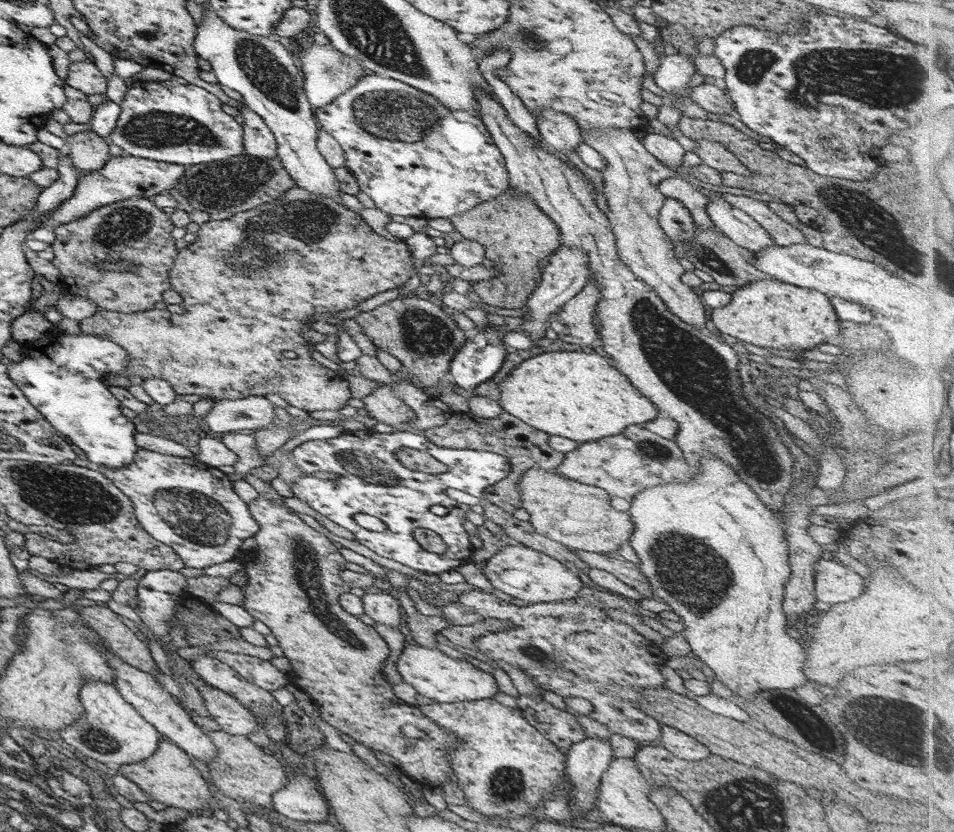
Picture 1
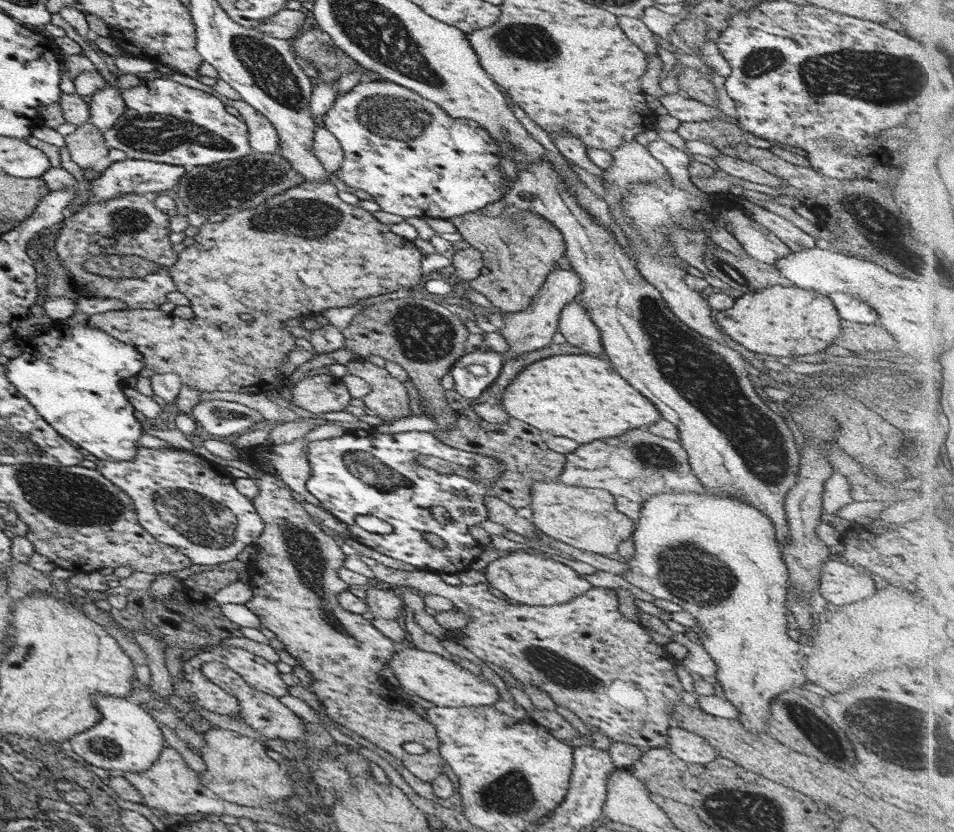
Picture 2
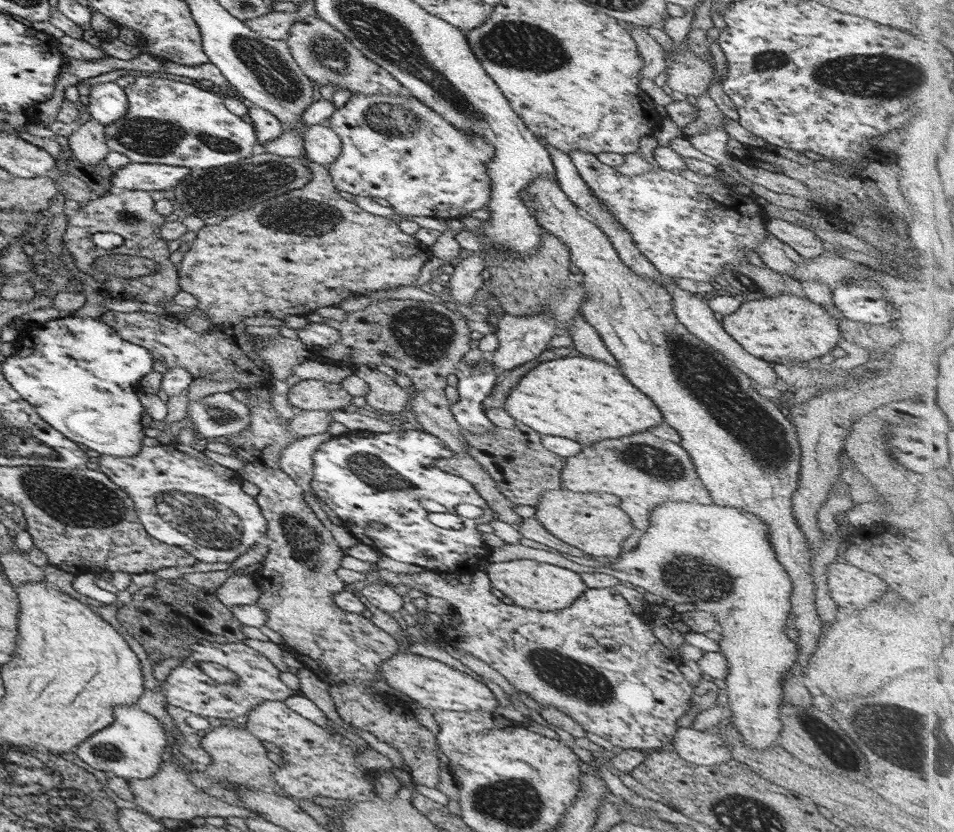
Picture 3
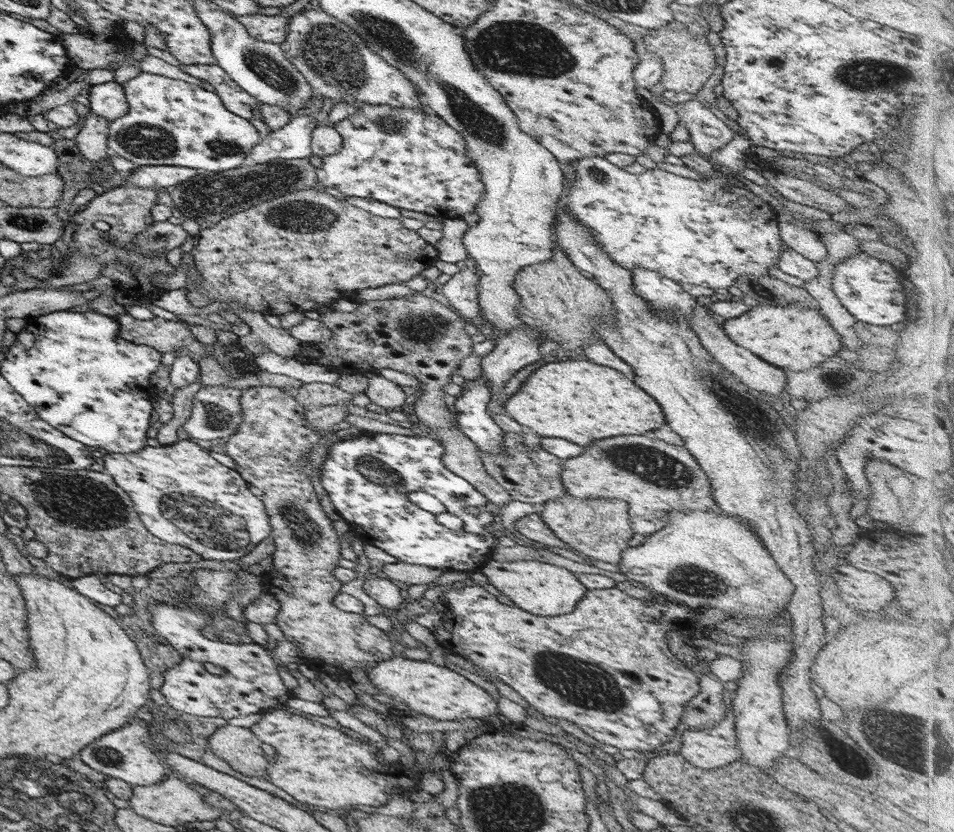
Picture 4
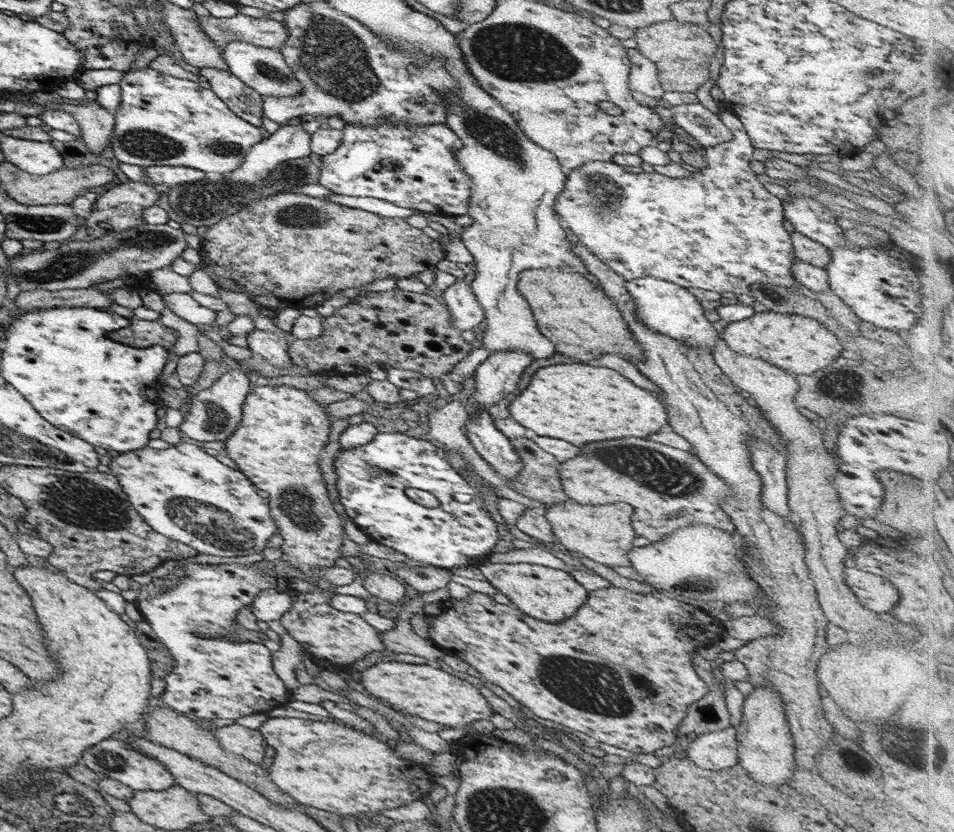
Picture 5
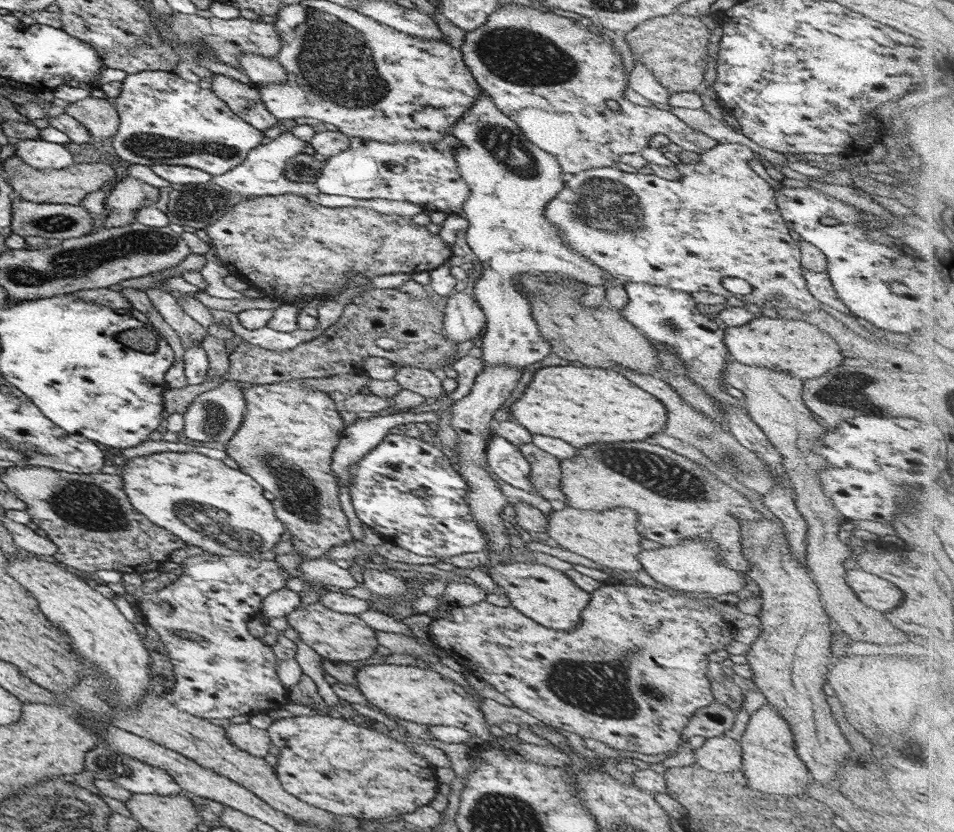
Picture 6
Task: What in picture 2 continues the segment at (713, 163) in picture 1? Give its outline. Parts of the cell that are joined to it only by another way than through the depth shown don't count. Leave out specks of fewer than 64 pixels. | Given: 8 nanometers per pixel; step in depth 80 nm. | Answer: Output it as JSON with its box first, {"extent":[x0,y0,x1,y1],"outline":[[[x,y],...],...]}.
{"extent":[712,153,782,189],"outline":[[[724,153],[713,157],[712,160],[719,170],[723,170],[723,172],[726,172],[731,176],[749,180],[749,182],[755,184],[765,185],[771,189],[782,187],[782,180],[780,178],[765,172],[762,168],[759,168],[750,162],[727,156]]]}

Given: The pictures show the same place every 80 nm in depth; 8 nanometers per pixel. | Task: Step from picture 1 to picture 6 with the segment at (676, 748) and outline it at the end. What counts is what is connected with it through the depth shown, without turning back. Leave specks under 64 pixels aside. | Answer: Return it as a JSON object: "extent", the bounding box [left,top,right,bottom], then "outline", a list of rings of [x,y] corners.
{"extent":[693,733,741,774],"outline":[[[730,733],[706,738],[693,750],[694,762],[715,774],[741,771],[741,747]]]}

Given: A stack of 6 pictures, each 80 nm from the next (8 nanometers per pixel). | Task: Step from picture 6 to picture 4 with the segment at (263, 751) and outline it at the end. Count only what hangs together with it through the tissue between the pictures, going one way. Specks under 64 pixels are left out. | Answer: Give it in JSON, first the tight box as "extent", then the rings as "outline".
{"extent":[208,725,270,777],"outline":[[[222,725],[208,736],[211,752],[245,776],[266,777],[270,759],[261,751],[261,740],[249,729]]]}

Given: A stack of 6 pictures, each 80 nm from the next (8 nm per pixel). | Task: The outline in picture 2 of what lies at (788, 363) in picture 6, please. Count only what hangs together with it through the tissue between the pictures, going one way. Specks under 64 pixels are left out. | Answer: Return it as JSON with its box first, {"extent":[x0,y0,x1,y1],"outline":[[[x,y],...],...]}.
{"extent":[713,286,840,358],"outline":[[[766,286],[752,293],[743,293],[724,311],[714,312],[713,320],[721,331],[743,348],[751,350],[755,358],[787,357],[794,358],[807,354],[817,354],[832,344],[833,338],[840,338],[839,317],[833,303],[814,290],[799,287]]]}

